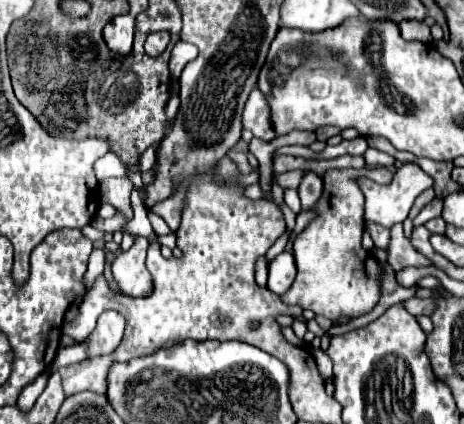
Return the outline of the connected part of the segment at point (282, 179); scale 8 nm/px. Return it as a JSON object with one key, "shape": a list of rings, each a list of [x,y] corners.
{"shape":[[[302,169],[286,171],[286,173],[278,175],[278,177],[276,177],[276,181],[278,181],[278,185],[280,185],[280,187],[294,187],[294,189],[296,189],[296,187],[300,185],[300,181],[302,181],[304,173],[306,173],[306,171],[302,171]]]}

